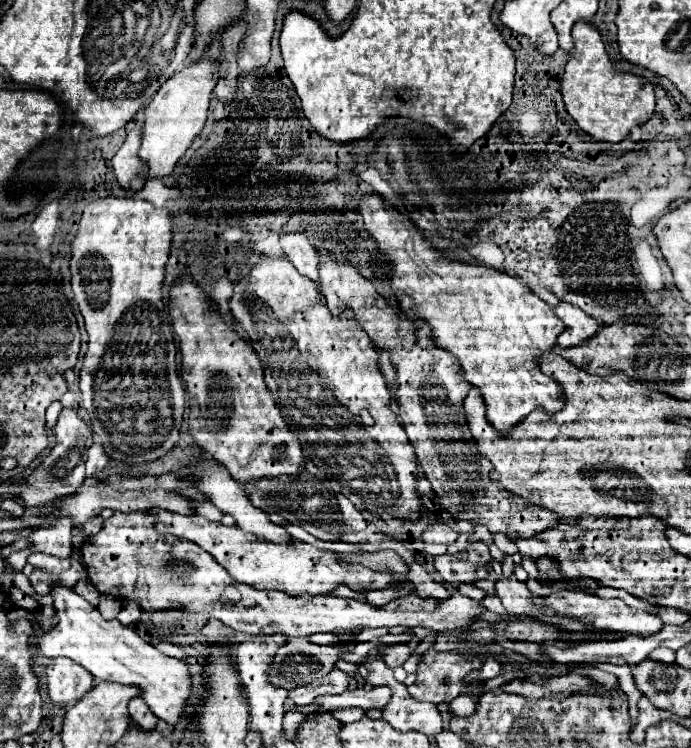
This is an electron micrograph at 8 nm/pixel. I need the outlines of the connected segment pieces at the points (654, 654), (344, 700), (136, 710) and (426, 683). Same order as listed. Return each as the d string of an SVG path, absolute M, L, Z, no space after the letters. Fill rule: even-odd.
M658 647L650 653L649 658L660 663L674 663L674 651L666 647Z
M374 687L374 689L354 689L344 691L342 695L322 695L314 703L324 703L326 711L338 709L338 707L360 707L360 709L384 709L390 697L390 687Z
M142 697L132 699L130 705L128 705L128 711L130 711L132 721L136 721L138 725L142 725L144 729L150 729L152 731L156 727L156 723L158 723L158 717L150 711L150 707L144 703Z
M426 649L422 653L422 659L418 661L416 683L407 687L409 695L416 701L428 701L434 705L449 703L456 695L472 695L474 701L480 699L484 693L484 681L480 679L468 679L472 671L478 671L484 663L482 655L462 655L462 653L438 653L434 649ZM462 687L462 691L460 691Z

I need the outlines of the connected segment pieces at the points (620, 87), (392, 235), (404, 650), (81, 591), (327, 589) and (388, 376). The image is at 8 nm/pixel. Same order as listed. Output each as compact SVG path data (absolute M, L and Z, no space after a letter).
M576 23L572 29L574 55L566 63L566 71L560 81L560 93L566 111L576 121L580 131L596 141L618 143L624 141L632 127L646 123L654 113L654 85L644 77L618 73L610 63L604 43L590 23Z
M376 195L376 203L384 203L384 207L360 207L358 213L364 217L364 225L376 239L380 253L388 255L388 259L394 263L390 283L400 305L410 311L410 319L422 319L430 325L430 337L434 339L436 347L442 347L456 357L464 373L464 381L480 389L486 405L486 419L496 433L500 437L508 437L514 425L524 421L534 409L544 409L548 415L558 413L564 407L566 395L560 383L544 375L538 367L542 353L552 351L558 335L564 331L564 323L556 319L548 303L544 303L534 291L506 271L446 261L442 253L432 249L430 243L420 237L418 229L408 221L408 217L388 203L388 199Z
M394 643L394 645L388 645L386 647L386 655L384 655L384 663L388 665L402 665L410 655L414 653L414 649L410 649L408 645L404 643Z
M78 581L76 585L74 585L74 591L78 593L78 595L82 595L88 603L92 603L94 607L98 607L98 601L100 601L100 593L96 591L96 587L90 583L90 581Z
M152 509L152 513L158 517L156 531L170 533L180 539L188 539L196 545L200 545L204 551L208 551L228 573L236 583L246 583L256 589L276 589L284 591L288 595L328 595L338 585L346 585L352 591L372 591L372 589L386 589L394 583L394 577L388 573L372 571L356 563L346 563L338 559L334 551L324 551L314 545L304 545L300 541L292 541L292 545L280 545L261 539L252 533L240 531L238 527L224 527L222 523L206 521L198 515L186 517L162 509Z
M376 349L378 351L378 355L380 355L380 367L382 367L382 375L384 375L384 379L388 381L388 385L394 389L396 387L396 371L394 371L394 367L390 367L390 363L388 363L388 353L384 353L384 351L380 351L380 349Z

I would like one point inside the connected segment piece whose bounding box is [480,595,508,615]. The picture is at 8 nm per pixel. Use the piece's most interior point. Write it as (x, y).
(491, 602)

